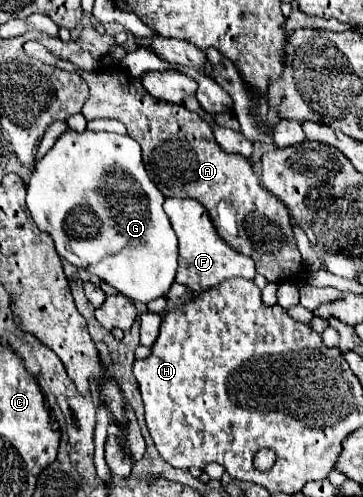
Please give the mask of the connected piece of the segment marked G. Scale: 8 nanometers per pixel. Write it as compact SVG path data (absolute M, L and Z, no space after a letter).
M65 132L35 164L27 184L27 208L39 230L53 236L57 254L107 282L129 300L143 304L165 296L175 282L177 236L163 212L163 200L165 196L143 166L141 146L129 136L109 132Z

